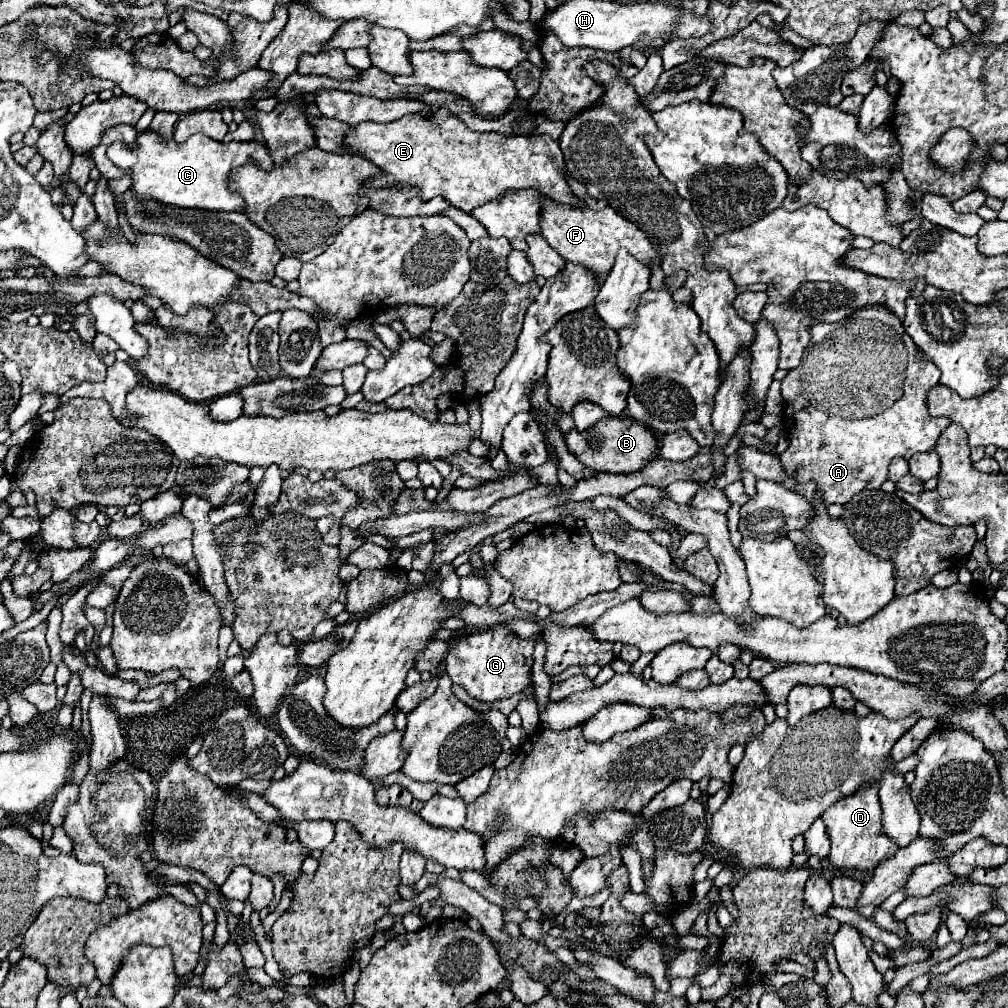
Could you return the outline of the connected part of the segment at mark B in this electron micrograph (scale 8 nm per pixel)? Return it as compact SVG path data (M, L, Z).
M609 416L609 420L601 420L601 424L595 424L593 428L587 428L585 432L571 430L565 434L565 442L569 450L589 468L595 472L609 472L609 474L629 474L635 470L641 470L645 462L657 454L659 440L651 432L651 428L645 428L645 424L635 422L629 416Z

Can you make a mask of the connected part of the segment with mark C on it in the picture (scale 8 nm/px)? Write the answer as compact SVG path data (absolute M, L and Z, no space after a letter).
M149 130L135 138L129 146L125 142L113 142L107 148L107 158L121 170L129 170L133 178L131 190L139 200L155 200L177 208L197 208L213 212L241 212L243 198L229 192L229 172L243 164L259 164L265 170L273 168L273 160L267 148L255 140L251 142L217 142L205 134L193 134L185 142L163 140L157 132Z

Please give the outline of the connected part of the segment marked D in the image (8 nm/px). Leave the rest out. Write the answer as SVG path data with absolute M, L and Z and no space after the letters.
M863 784L857 792L853 792L853 796L841 798L835 804L831 804L825 810L825 814L821 816L825 822L825 828L827 828L829 840L831 840L829 860L839 870L871 874L885 856L891 856L899 848L883 832L881 806L879 806L877 790L879 790L877 784Z

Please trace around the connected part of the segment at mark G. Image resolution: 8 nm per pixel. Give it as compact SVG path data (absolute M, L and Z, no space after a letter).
M505 626L477 632L467 638L459 638L459 642L449 650L445 672L449 674L451 682L461 684L469 692L469 696L481 702L505 700L523 692L533 682L531 668L534 646L534 641L519 638Z

